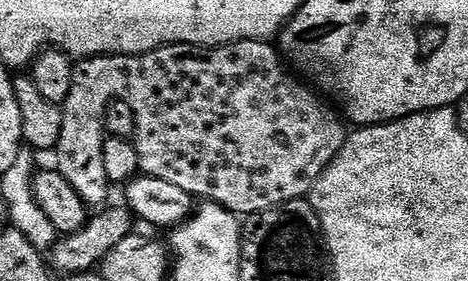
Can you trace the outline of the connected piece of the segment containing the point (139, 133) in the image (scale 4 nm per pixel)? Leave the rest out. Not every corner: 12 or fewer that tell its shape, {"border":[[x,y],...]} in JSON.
{"border":[[276,45],[74,65],[55,168],[111,189],[105,106],[142,175],[238,216],[304,199],[345,147]]}

